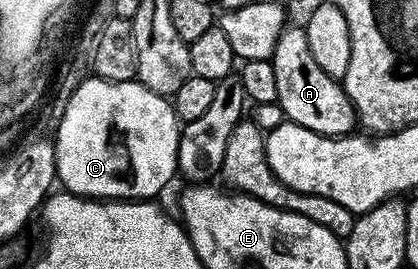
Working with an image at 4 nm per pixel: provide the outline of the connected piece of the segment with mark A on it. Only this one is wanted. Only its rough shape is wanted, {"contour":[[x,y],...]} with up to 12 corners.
{"contour":[[290,24],[272,61],[289,121],[329,138],[355,129],[345,85]]}

